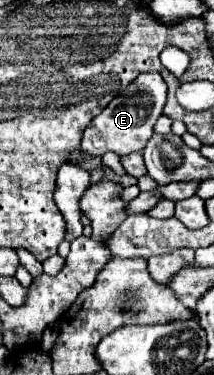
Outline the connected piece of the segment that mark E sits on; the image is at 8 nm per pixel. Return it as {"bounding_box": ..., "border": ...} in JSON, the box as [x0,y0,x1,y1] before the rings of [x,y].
{"bounding_box":[81,73,167,157],"border":[[[141,73],[123,95],[117,95],[103,111],[101,115],[93,117],[89,127],[83,133],[81,151],[101,157],[107,151],[115,151],[117,155],[129,155],[133,151],[141,151],[149,137],[153,135],[153,125],[161,115],[161,109],[165,105],[167,85],[161,77],[161,73]]]}

